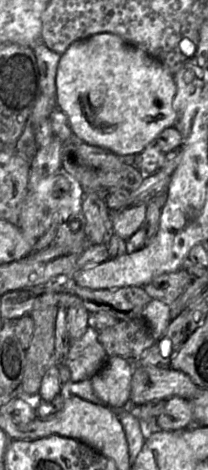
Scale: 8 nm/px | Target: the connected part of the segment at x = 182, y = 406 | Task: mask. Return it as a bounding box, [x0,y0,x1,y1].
[154,396,192,430]

